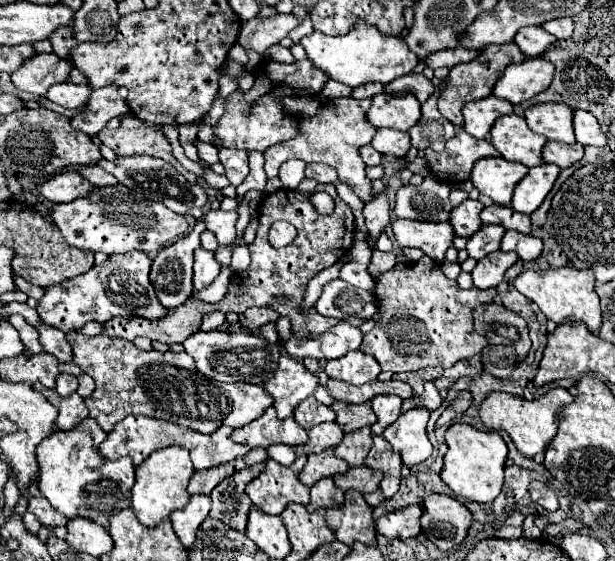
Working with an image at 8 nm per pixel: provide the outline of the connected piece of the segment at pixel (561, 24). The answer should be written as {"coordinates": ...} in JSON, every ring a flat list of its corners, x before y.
{"coordinates":[[559,17,559,19,545,21,541,27,545,31,549,31,551,35,555,35,557,39,569,39,573,35,573,19,571,17]]}

